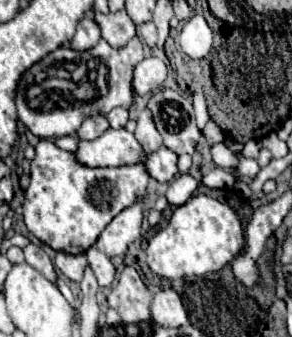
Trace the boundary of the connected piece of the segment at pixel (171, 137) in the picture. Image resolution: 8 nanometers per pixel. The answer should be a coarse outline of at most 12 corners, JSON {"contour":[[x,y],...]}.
{"contour":[[164,89],[148,109],[174,153],[192,155],[202,137],[190,97]]}

